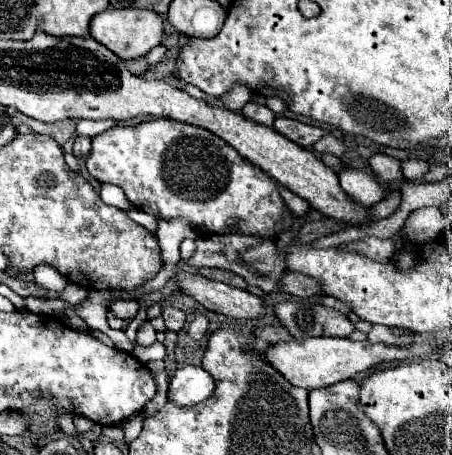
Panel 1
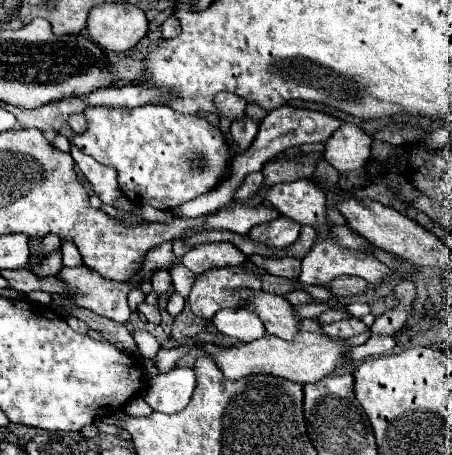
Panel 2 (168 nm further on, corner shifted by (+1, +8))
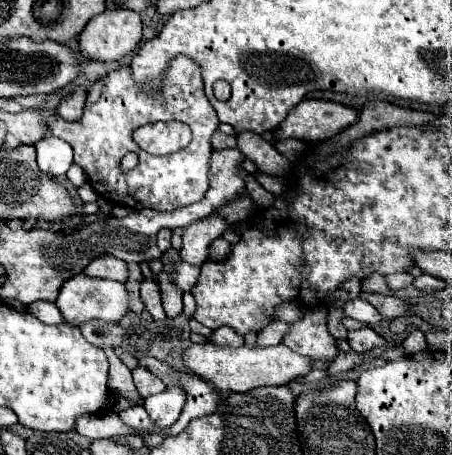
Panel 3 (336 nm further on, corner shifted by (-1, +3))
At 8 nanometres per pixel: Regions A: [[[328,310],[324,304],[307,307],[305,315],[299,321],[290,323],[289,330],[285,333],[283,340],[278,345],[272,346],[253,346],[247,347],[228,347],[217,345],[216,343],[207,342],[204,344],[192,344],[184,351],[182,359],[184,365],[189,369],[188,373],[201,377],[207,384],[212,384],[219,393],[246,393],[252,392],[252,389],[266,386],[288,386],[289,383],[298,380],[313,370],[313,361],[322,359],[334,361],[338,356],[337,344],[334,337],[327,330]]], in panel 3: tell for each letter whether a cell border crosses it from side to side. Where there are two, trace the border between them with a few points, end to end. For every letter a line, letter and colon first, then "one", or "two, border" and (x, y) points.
A: two, border (282, 342), (296, 352), (314, 359)

